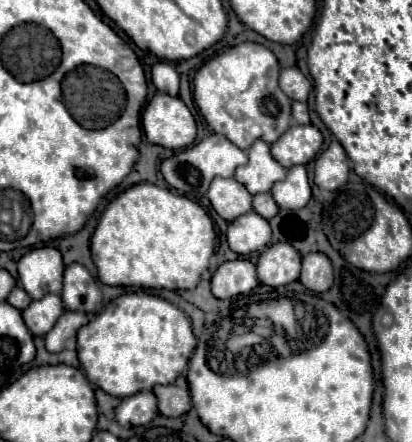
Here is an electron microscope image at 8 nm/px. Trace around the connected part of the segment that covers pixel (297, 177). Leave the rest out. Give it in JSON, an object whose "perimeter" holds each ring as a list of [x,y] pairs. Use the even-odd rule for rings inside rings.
{"perimeter":[[[291,166],[287,170],[287,178],[273,184],[271,196],[273,196],[273,190],[275,190],[275,202],[279,204],[279,208],[287,208],[287,210],[303,208],[311,200],[311,186],[309,186],[305,166]]]}

